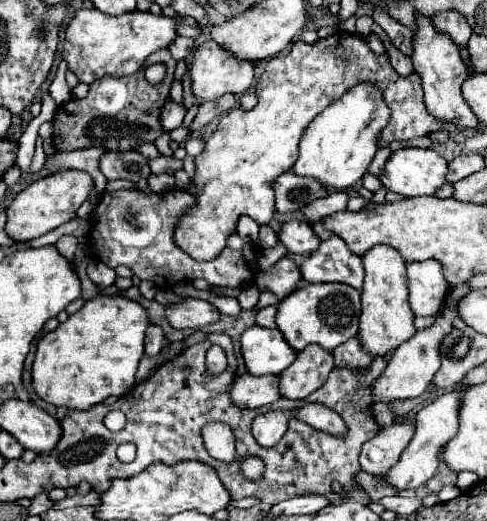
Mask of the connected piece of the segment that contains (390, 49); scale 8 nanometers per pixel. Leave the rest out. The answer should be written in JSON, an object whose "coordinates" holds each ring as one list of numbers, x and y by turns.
{"coordinates":[[373,25,373,33,375,33,383,42,385,51,387,51,387,55,389,55,389,59,391,59,391,65,393,65,393,69,399,73,399,75,411,75,413,73,413,65,411,65,411,57,409,55,405,55,405,53,401,53,399,51,399,47,395,47,385,31,379,27,379,25]]}

